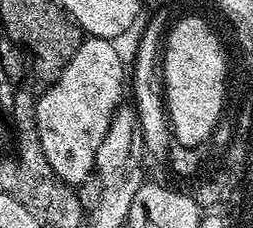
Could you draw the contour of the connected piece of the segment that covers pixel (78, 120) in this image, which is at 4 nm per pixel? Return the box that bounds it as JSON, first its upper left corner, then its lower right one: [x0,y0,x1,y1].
[36,36,127,187]

